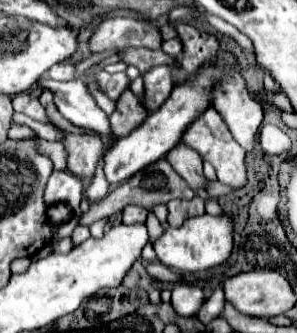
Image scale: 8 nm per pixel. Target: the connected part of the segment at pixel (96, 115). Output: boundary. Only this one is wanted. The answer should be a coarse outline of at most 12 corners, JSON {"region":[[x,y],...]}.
{"region":[[38,79],[70,123],[114,137],[82,79]]}

